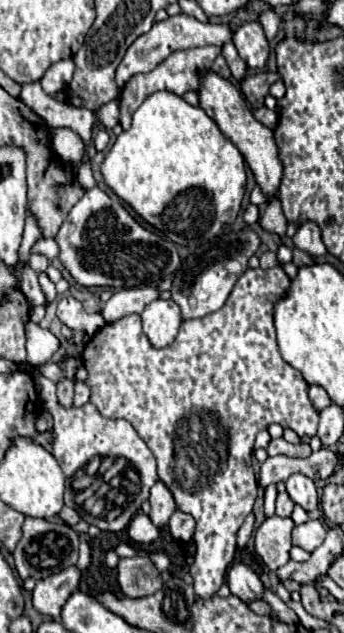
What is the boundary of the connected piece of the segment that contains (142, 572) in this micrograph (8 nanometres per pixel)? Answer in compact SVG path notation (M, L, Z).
M137 555L131 559L121 559L117 571L119 571L117 579L119 579L121 591L125 597L131 597L131 599L153 595L163 585L159 571L153 567L149 557Z

